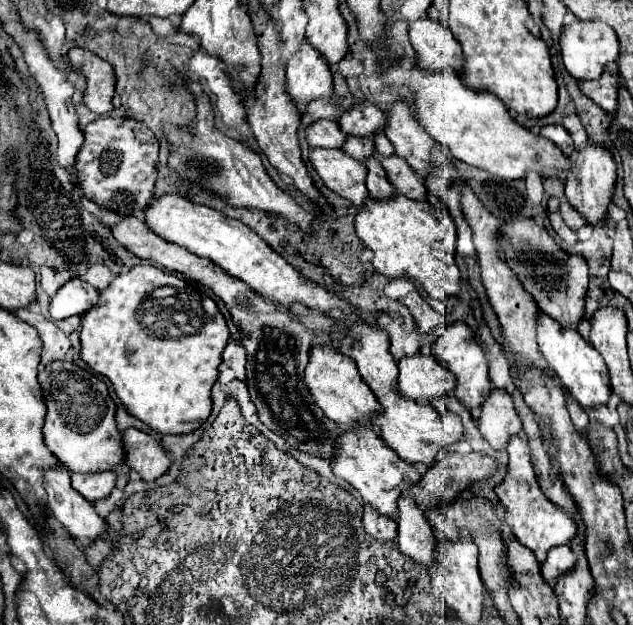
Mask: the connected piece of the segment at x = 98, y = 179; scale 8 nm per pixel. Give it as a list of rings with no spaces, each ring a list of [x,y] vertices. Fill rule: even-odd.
[[[98,118],[90,122],[84,130],[84,144],[78,152],[76,172],[80,178],[80,188],[84,196],[98,206],[110,206],[110,210],[130,216],[138,210],[144,210],[152,200],[152,190],[156,182],[156,166],[158,166],[158,140],[154,134],[140,122],[132,118]]]

